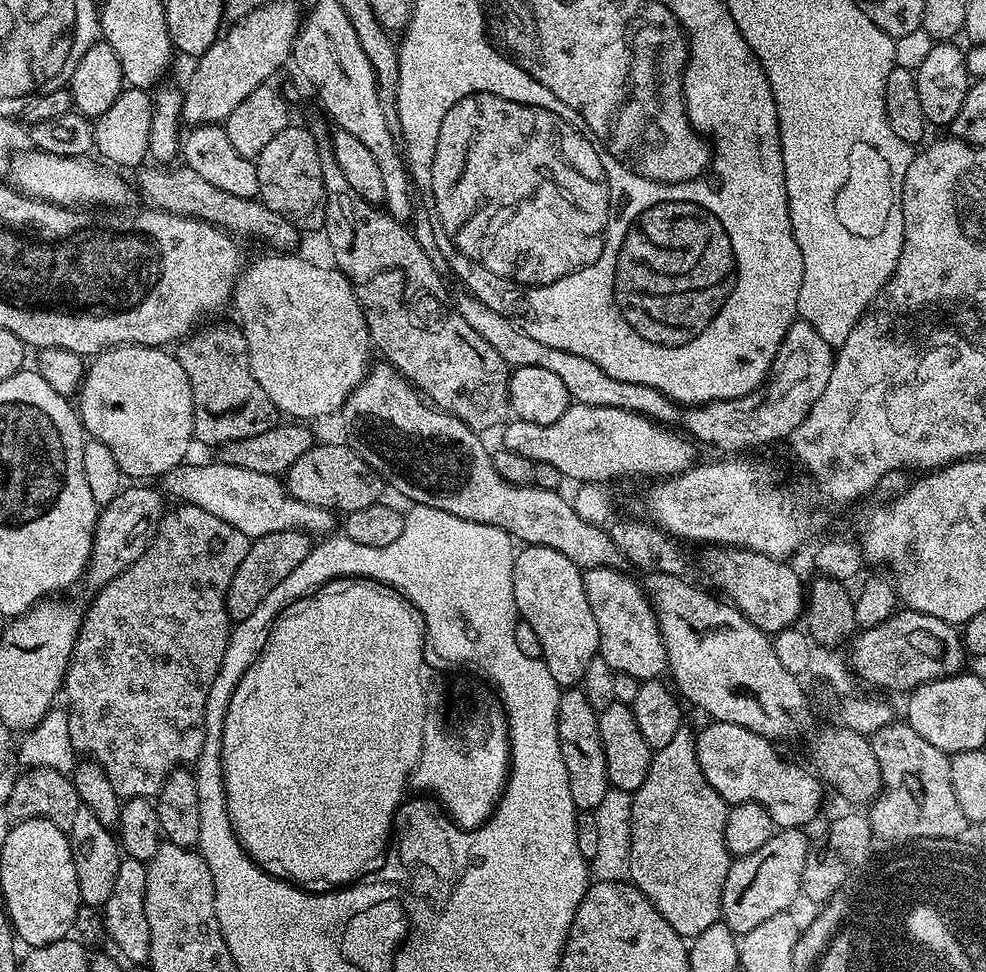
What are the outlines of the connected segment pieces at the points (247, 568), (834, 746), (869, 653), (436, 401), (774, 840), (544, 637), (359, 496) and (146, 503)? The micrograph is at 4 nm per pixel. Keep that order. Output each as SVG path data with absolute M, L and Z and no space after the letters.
M280 530L274 534L255 537L246 550L246 558L242 558L238 570L234 570L230 590L226 590L229 621L239 622L250 618L250 613L256 609L258 602L262 602L262 598L266 598L266 594L270 594L270 590L274 590L274 586L278 586L278 582L282 582L282 578L286 578L286 574L290 574L290 570L294 570L294 566L298 566L306 554L310 554L313 543L313 537L309 533L298 530Z
M835 727L818 729L808 744L812 751L812 760L816 763L815 771L825 785L833 784L848 799L849 805L867 805L879 796L881 789L878 758L874 758L872 741L849 728Z
M897 610L890 619L873 628L857 631L851 641L851 671L876 688L889 688L892 692L904 692L928 684L932 680L944 680L965 671L966 651L961 633L942 618L930 614Z
M317 135L316 149L326 193L322 235L328 239L328 248L332 251L331 263L348 277L358 302L364 307L369 341L375 347L377 344L384 351L383 359L412 381L435 407L463 418L477 434L484 434L487 428L499 429L510 416L508 363L502 354L498 354L498 350L494 350L494 346L490 346L490 342L466 326L466 318L456 312L450 296L448 300L439 270L424 253L423 246L412 237L408 226L395 220L383 207L366 202L354 194L350 182L346 182L346 174L342 174L334 158L331 139L327 135Z
M799 828L773 831L766 846L758 846L754 854L737 856L729 863L720 914L732 932L743 934L754 930L758 922L766 922L766 918L774 918L774 914L789 911L793 907L791 904L801 899L803 870L810 855L804 834Z
M537 544L521 547L515 553L515 558L512 581L519 619L530 622L534 634L538 634L538 642L542 642L542 659L546 670L550 670L550 675L554 677L554 682L558 682L561 689L577 687L584 679L586 666L590 666L600 651L598 622L594 622L594 610L590 610L590 602L586 602L583 571L577 564L570 562L566 554Z
M313 443L312 448L306 450L287 470L286 487L290 495L298 498L298 502L310 502L344 514L379 504L385 481L356 453L355 448L344 444Z
M128 488L121 490L112 502L99 509L96 532L92 535L92 559L86 569L86 581L92 590L104 588L118 574L138 562L148 548L166 511L165 497L152 488Z

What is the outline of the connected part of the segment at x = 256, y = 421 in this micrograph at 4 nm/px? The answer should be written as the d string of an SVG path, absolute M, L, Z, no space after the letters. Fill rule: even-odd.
M235 323L212 324L209 328L201 327L193 331L187 338L179 341L174 355L177 362L186 370L186 378L192 391L192 434L197 441L219 446L234 439L251 438L265 433L278 424L278 410L274 402L270 402L270 394L258 386L258 378L250 370L248 343L243 332Z

